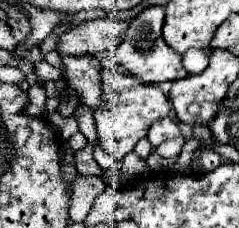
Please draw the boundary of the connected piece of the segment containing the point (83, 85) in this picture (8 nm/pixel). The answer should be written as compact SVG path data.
M62 55L64 75L83 104L97 109L103 103L100 89L100 61L94 55Z

